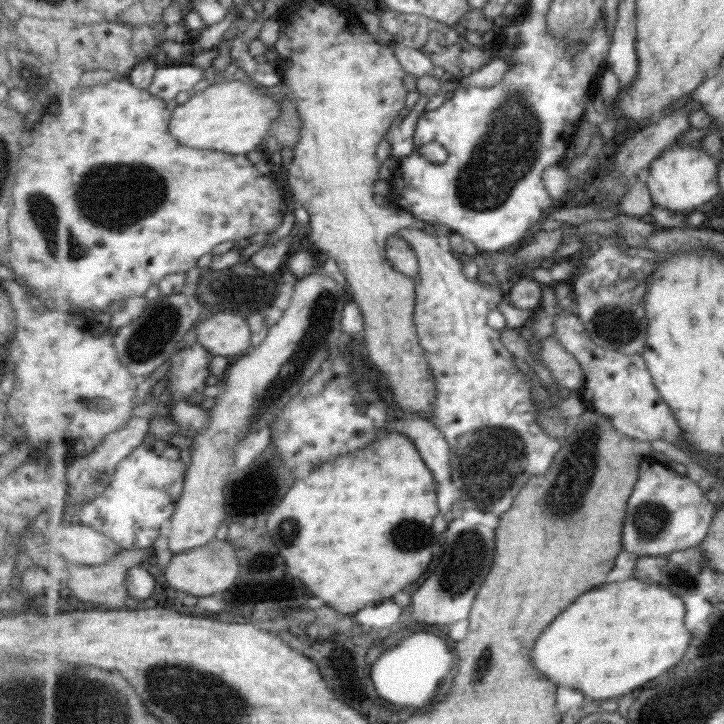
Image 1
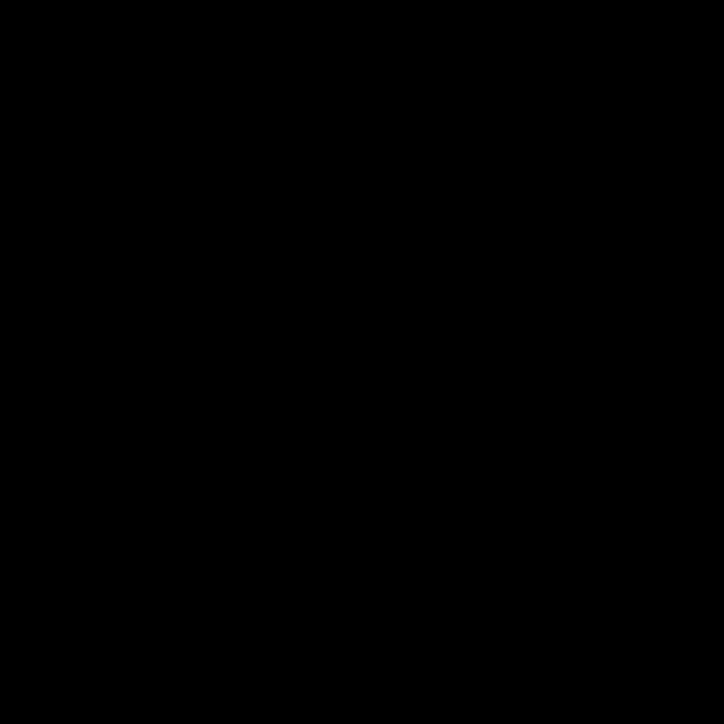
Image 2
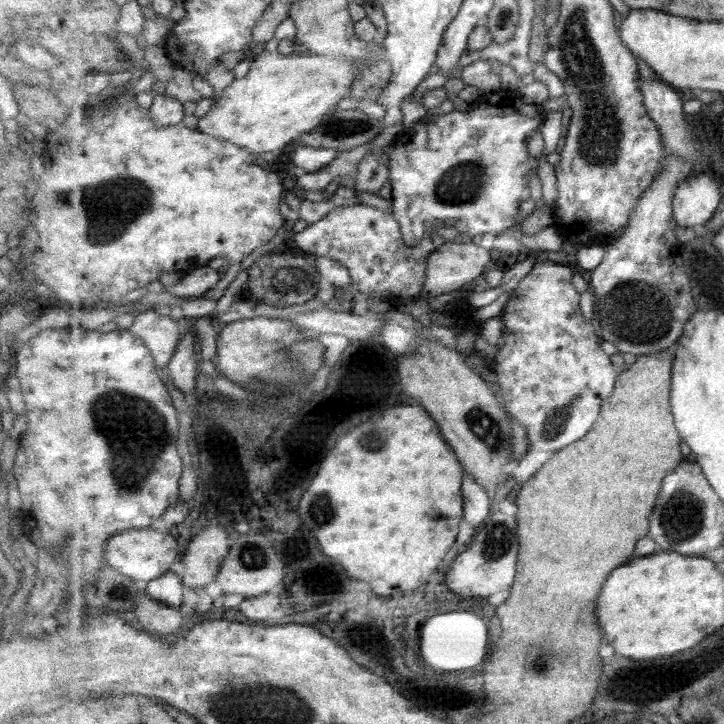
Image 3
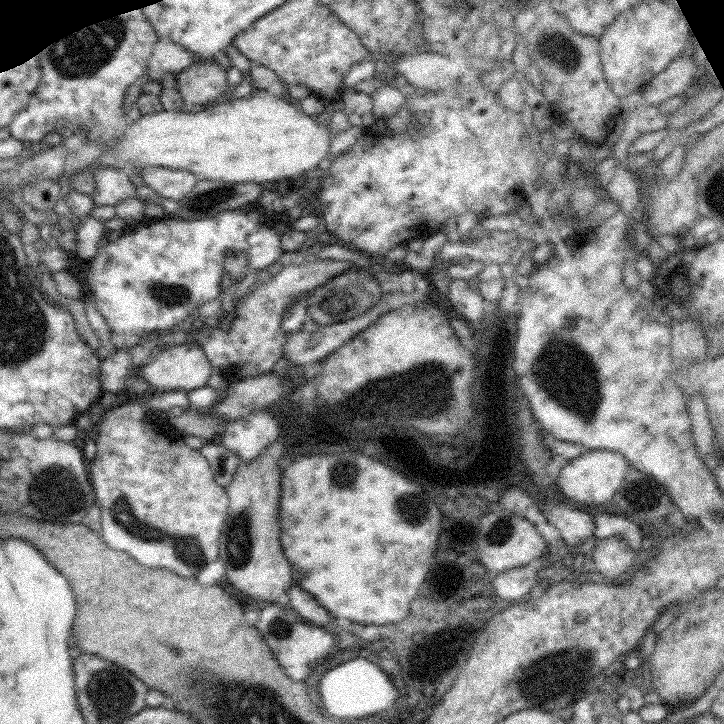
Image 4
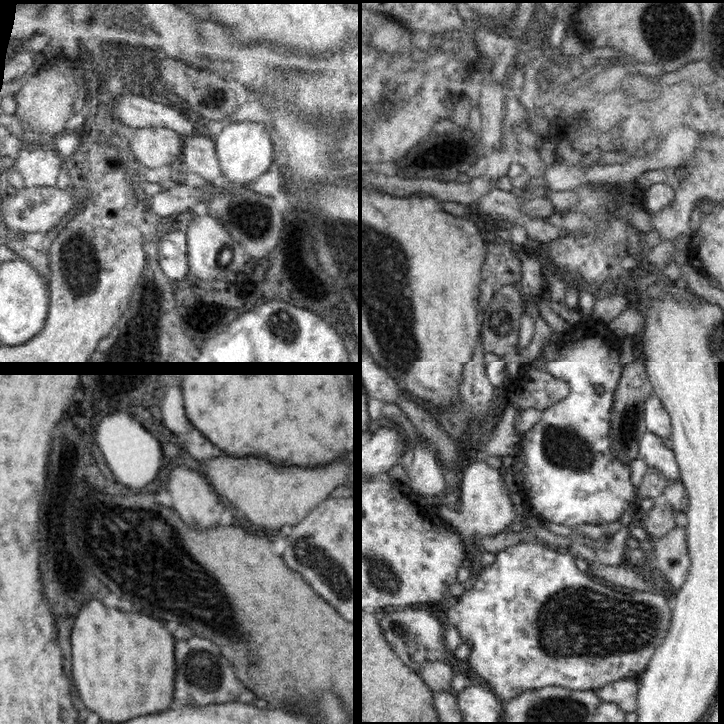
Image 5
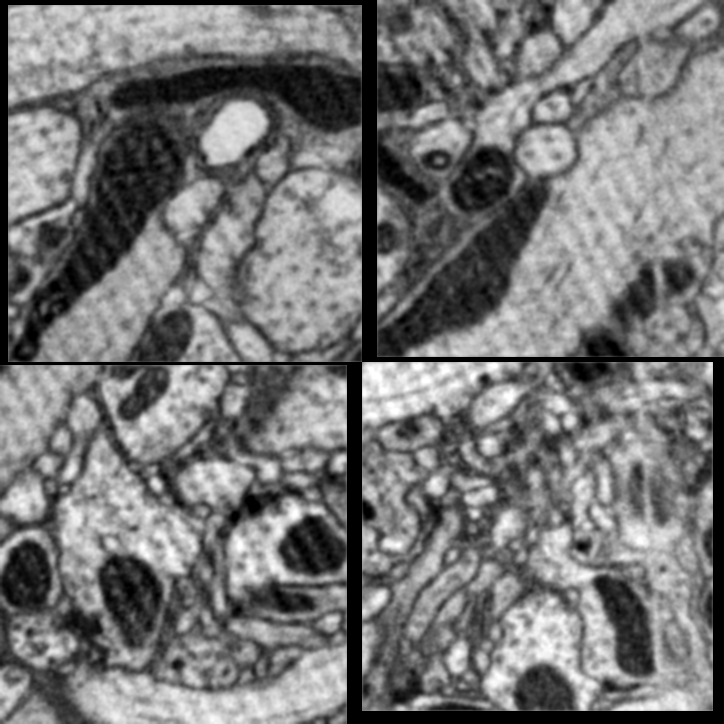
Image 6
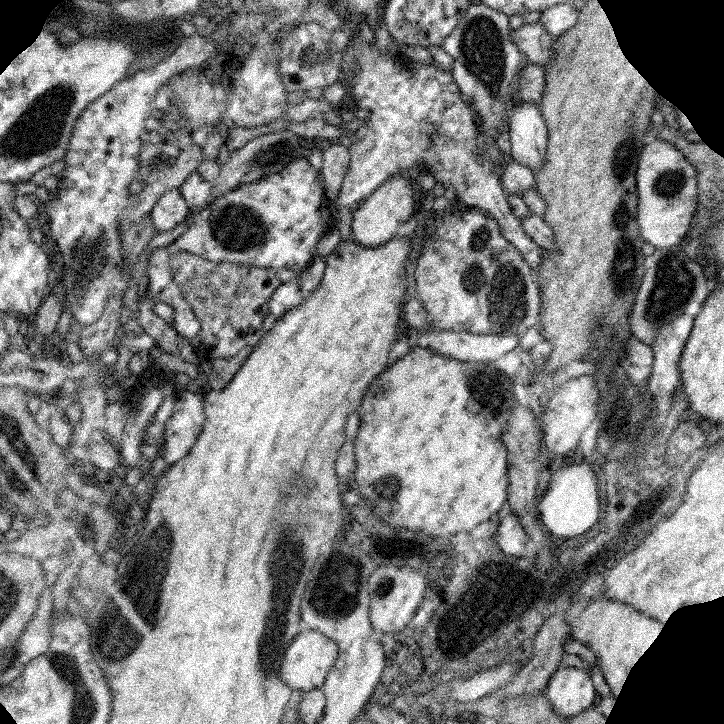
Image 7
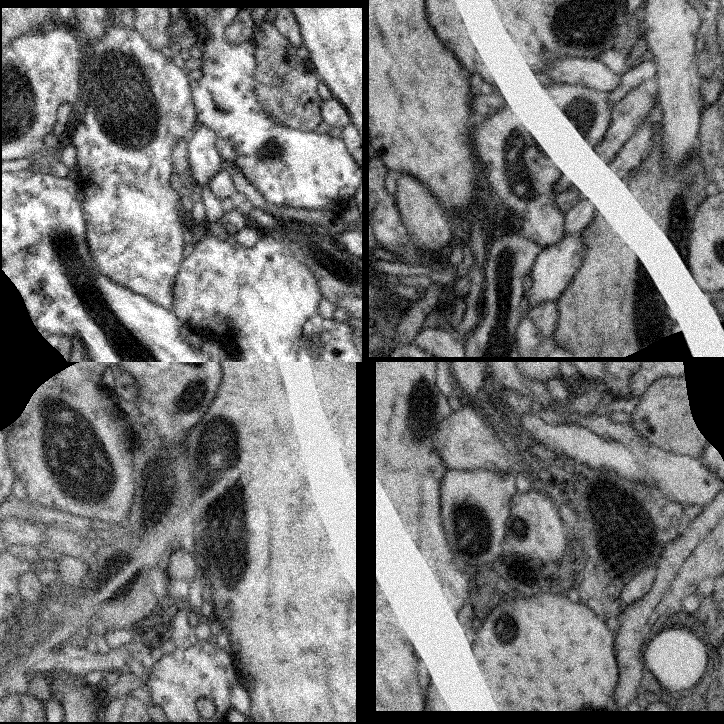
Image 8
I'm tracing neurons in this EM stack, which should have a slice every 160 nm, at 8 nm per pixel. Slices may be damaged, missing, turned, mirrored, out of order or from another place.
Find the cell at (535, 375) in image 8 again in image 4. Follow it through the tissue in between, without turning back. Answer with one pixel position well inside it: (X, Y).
(612, 557)

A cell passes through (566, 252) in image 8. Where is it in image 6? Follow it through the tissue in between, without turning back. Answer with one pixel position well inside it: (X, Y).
(23, 500)

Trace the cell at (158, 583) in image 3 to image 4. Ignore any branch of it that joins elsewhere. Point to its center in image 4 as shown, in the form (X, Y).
(606, 526)

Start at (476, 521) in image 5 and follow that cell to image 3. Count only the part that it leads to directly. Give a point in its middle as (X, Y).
(452, 268)

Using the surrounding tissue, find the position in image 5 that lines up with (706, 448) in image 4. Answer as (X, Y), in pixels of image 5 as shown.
(236, 19)

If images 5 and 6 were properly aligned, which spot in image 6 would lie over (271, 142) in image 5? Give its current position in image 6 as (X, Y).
(570, 179)

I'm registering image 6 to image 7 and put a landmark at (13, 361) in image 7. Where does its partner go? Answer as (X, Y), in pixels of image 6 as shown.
(592, 550)

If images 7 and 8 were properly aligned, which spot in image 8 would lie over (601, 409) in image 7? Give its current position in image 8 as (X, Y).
(698, 19)

